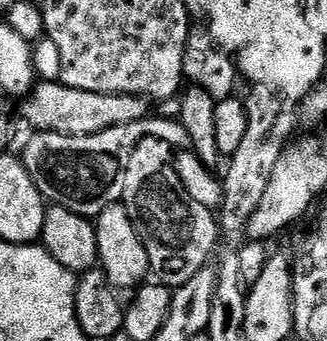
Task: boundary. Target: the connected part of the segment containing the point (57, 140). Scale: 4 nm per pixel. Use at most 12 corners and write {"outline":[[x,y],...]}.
{"outline":[[176,117],[91,136],[44,132],[23,161],[46,203],[90,220],[124,199],[145,138],[189,146]]}

